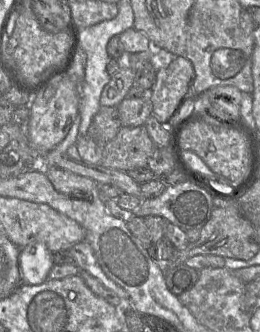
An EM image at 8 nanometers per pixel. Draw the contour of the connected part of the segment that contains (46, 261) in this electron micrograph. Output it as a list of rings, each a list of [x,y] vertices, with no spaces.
[[[31,243],[20,248],[19,268],[22,284],[42,284],[48,279],[48,274],[53,265],[53,253],[45,244]]]

